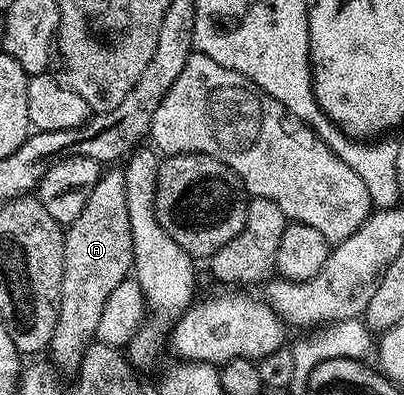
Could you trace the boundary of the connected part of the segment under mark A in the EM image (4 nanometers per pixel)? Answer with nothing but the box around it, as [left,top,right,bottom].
[48,168,134,375]

